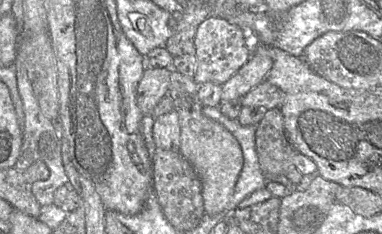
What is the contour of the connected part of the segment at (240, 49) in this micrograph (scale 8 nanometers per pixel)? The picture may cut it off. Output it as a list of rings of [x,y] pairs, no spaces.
[[[218,16],[208,17],[197,27],[194,44],[197,57],[194,80],[198,85],[206,82],[225,84],[251,56],[244,31],[238,25]]]

